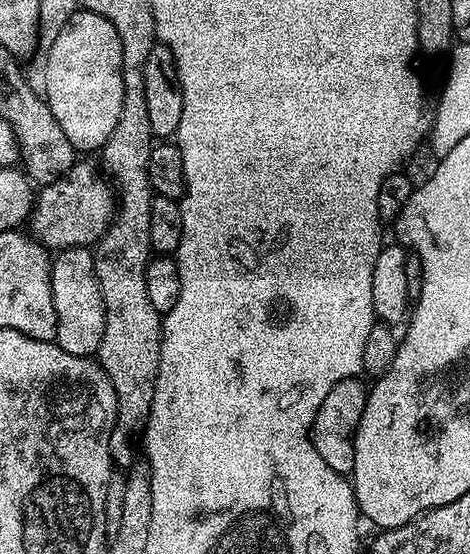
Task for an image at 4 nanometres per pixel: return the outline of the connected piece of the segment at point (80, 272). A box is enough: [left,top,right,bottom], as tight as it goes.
[51,246,105,356]

